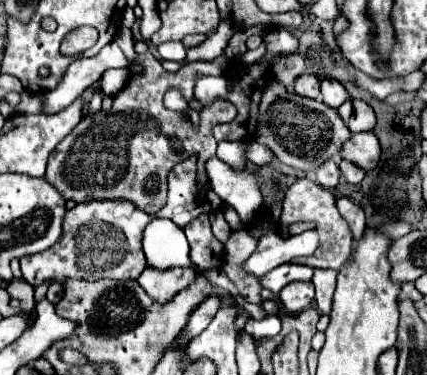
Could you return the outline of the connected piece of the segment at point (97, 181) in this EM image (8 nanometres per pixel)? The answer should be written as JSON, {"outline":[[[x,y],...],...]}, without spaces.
{"outline":[[[120,27],[120,31],[116,33],[114,41],[120,45],[120,49],[124,51],[124,55],[130,61],[136,61],[136,63],[146,67],[144,73],[130,77],[128,85],[118,95],[114,95],[114,105],[112,105],[110,111],[86,115],[72,129],[72,133],[52,151],[52,155],[48,159],[48,169],[46,169],[44,179],[52,187],[56,187],[64,199],[74,199],[76,203],[84,203],[88,199],[116,199],[116,197],[122,197],[122,199],[130,199],[144,213],[156,213],[166,203],[166,177],[168,177],[170,169],[176,163],[188,159],[192,153],[196,153],[198,159],[214,157],[216,155],[216,139],[212,137],[212,127],[216,123],[220,123],[220,121],[222,123],[230,123],[236,117],[236,107],[232,103],[216,101],[210,107],[202,109],[202,113],[200,113],[200,129],[194,131],[192,123],[184,119],[182,111],[168,111],[164,107],[162,97],[164,97],[168,87],[176,85],[176,87],[180,87],[182,95],[190,101],[194,97],[194,79],[196,79],[196,75],[210,75],[210,73],[220,75],[220,73],[226,73],[228,59],[226,59],[226,55],[222,55],[222,59],[214,59],[214,61],[188,63],[176,75],[172,75],[172,73],[164,71],[160,61],[156,61],[150,51],[146,51],[144,55],[138,55],[134,51],[132,33],[130,33],[128,27]]]}

